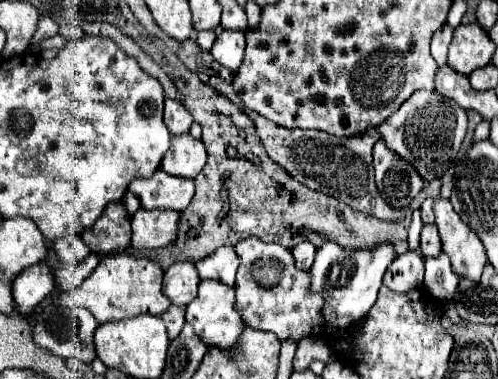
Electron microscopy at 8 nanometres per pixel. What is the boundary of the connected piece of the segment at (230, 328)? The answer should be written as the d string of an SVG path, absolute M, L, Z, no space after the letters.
M201 281L199 283L199 291L197 291L197 297L187 305L187 315L185 315L185 321L189 325L193 325L193 329L197 331L197 335L207 343L207 345L217 345L221 349L233 349L239 335L241 335L241 329L245 325L245 321L239 317L239 313L233 309L233 303L235 303L235 289L233 287L227 287L219 281Z

